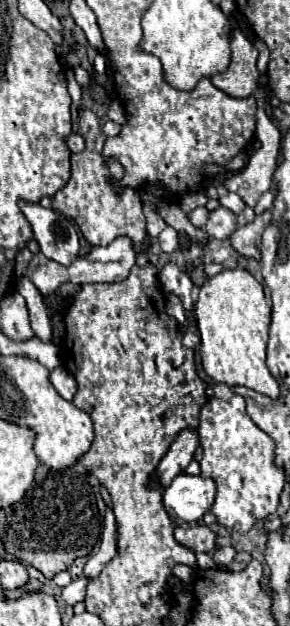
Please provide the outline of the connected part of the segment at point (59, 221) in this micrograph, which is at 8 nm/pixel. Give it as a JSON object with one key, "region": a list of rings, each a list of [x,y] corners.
{"region":[[[20,201],[20,209],[32,225],[40,251],[48,259],[68,267],[78,257],[80,249],[76,227],[64,215],[58,215],[52,209],[44,209],[42,205]]]}

